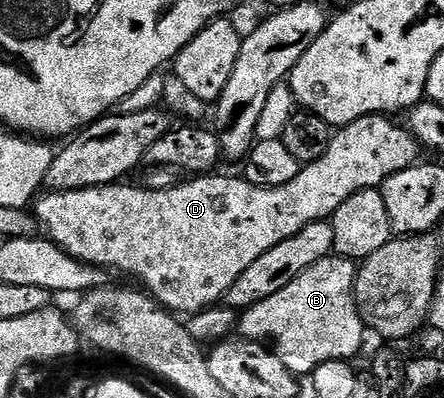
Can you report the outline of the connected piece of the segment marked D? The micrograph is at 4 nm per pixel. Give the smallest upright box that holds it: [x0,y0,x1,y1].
[33,115,421,315]

